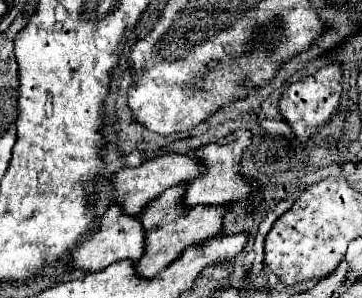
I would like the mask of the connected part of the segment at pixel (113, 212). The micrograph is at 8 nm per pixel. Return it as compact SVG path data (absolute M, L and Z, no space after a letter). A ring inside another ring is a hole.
M111 204L101 216L99 224L91 230L91 236L77 244L71 252L69 266L83 272L99 272L117 260L139 260L143 256L143 228L137 216L125 216L117 204Z

